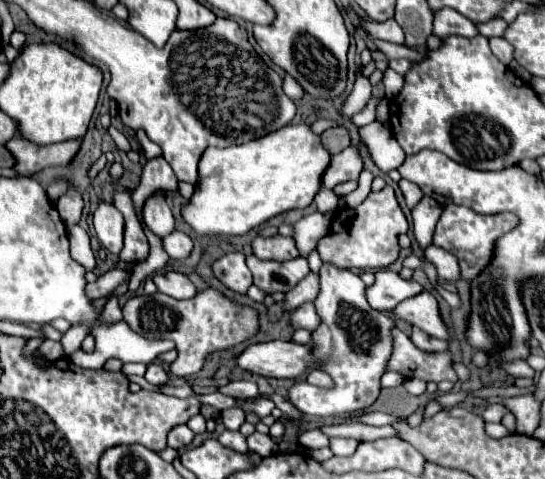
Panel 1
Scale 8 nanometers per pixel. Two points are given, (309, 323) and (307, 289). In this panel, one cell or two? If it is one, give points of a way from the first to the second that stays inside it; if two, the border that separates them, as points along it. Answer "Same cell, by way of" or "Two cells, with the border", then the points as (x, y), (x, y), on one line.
Two cells, with the border (289, 313), (292, 312), (292, 310), (299, 308), (303, 303), (306, 303), (307, 301), (314, 302)

